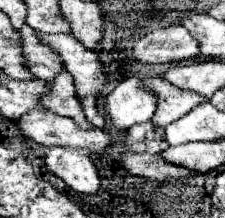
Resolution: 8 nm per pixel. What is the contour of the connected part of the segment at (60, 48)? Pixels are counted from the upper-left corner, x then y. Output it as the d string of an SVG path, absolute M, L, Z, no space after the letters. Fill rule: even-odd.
M40 34L42 42L50 44L64 60L66 70L74 76L76 94L82 102L86 118L96 126L104 128L104 116L96 108L96 100L104 86L108 84L106 74L102 72L102 64L96 52L84 48L72 34Z

